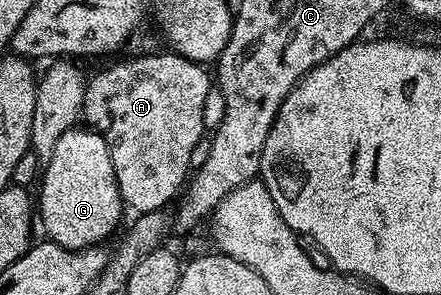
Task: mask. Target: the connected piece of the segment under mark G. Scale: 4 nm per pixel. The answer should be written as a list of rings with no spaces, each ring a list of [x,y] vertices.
[[[77,127],[66,131],[46,158],[42,176],[38,182],[38,221],[44,224],[47,240],[71,251],[88,251],[91,245],[100,245],[120,225],[120,216],[126,213],[126,206],[120,197],[120,188],[114,175],[114,163],[106,143],[99,133],[88,127]]]

